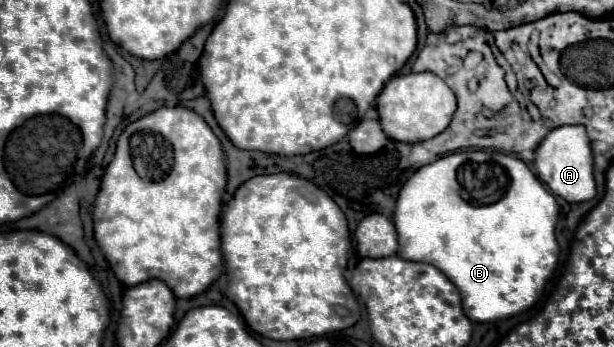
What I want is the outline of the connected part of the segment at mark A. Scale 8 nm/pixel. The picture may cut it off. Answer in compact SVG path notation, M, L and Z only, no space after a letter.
M563 125L553 129L541 145L535 149L535 171L547 187L563 197L569 203L589 201L595 197L595 179L593 179L593 153L591 153L591 141L585 133L583 125Z

